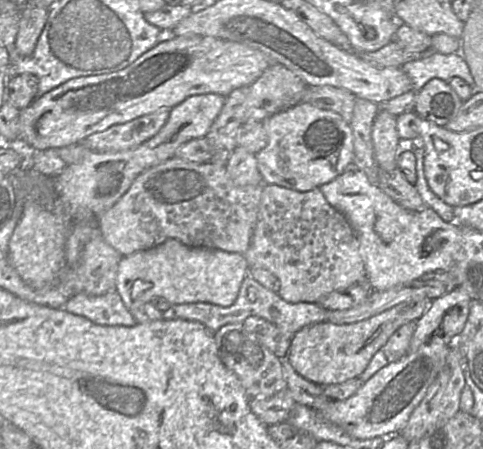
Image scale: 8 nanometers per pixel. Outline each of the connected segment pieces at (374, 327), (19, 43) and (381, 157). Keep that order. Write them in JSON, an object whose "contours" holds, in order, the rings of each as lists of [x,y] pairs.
{"contours":[[[[429,298],[407,300],[366,320],[351,324],[322,321],[306,325],[292,339],[287,355],[289,363],[300,376],[319,386],[357,378],[389,337],[403,324],[416,322],[431,306],[432,301]]],[[[31,2],[22,5],[22,17],[16,36],[16,49],[22,56],[33,53],[37,40],[45,26],[49,9],[37,7]]],[[[379,110],[374,121],[371,139],[379,167],[393,170],[396,167],[397,149],[400,138],[396,129],[397,117]]]]}

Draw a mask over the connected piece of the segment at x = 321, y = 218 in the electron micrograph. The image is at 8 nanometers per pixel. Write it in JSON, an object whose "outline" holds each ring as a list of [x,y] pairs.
{"outline":[[[264,184],[258,220],[250,246],[242,254],[250,270],[266,269],[280,281],[278,295],[287,302],[318,303],[325,295],[353,285],[367,285],[367,273],[359,243],[346,217],[333,208],[319,188],[309,191],[295,191],[276,184]]]}

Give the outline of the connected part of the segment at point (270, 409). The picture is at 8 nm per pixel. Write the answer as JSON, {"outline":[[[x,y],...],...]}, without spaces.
{"outline":[[[288,388],[270,397],[250,398],[249,400],[252,412],[265,425],[287,422],[295,404],[296,401]]]}

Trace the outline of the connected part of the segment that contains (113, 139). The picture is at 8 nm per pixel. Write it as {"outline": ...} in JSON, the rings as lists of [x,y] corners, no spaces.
{"outline":[[[171,108],[138,117],[124,124],[90,135],[83,143],[93,152],[120,152],[133,149],[155,136],[167,122]]]}

